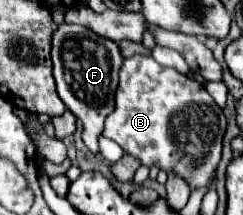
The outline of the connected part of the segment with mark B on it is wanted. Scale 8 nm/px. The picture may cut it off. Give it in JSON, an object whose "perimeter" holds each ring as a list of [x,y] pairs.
{"perimeter":[[[135,55],[125,59],[119,71],[119,87],[115,93],[115,111],[107,115],[103,135],[115,141],[127,155],[141,161],[147,167],[159,167],[163,171],[173,171],[189,183],[189,189],[207,187],[213,179],[217,163],[221,159],[221,141],[225,135],[225,113],[205,91],[203,83],[159,65],[151,55]]]}

